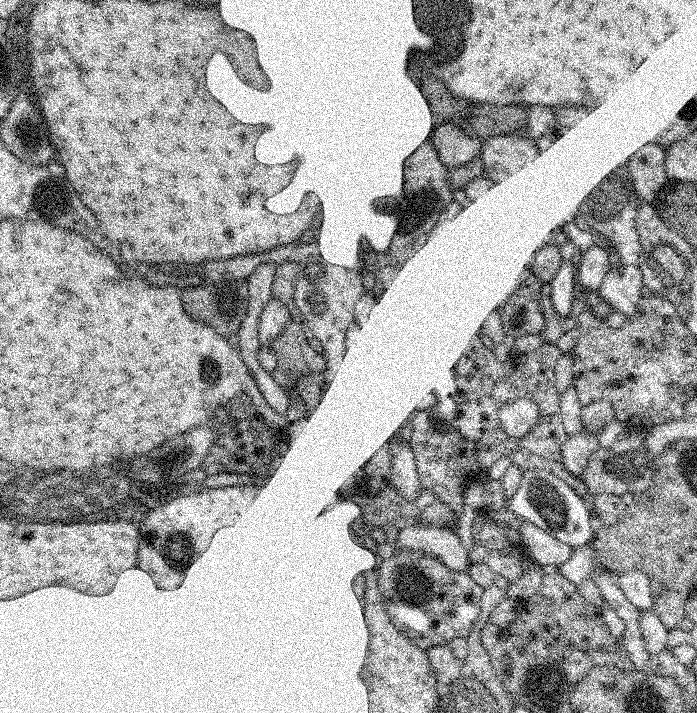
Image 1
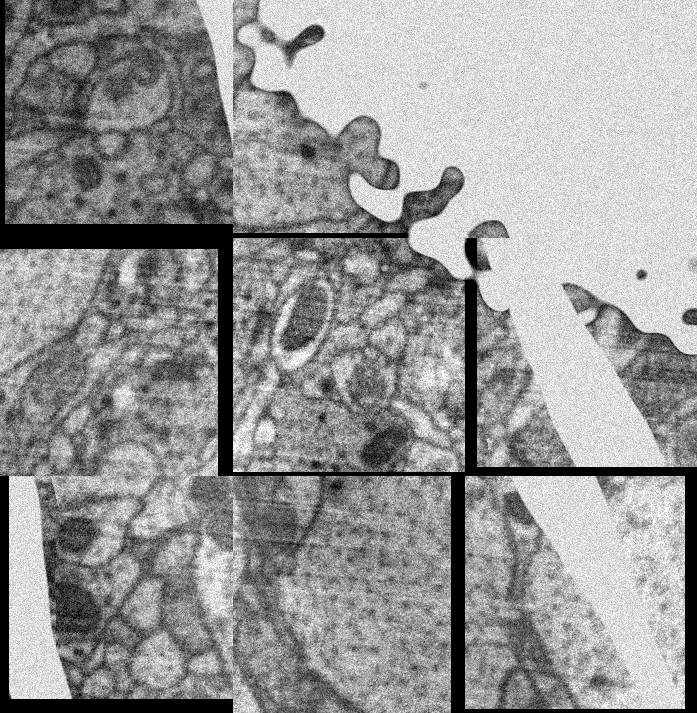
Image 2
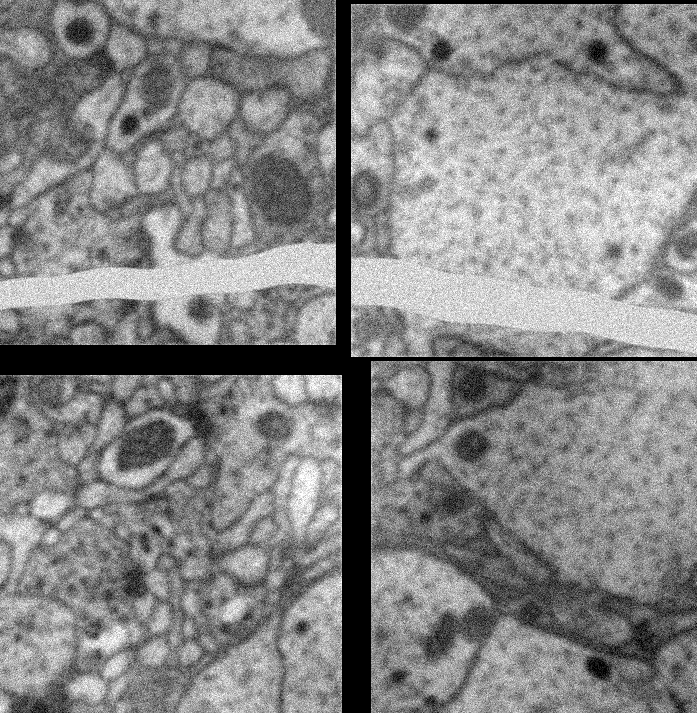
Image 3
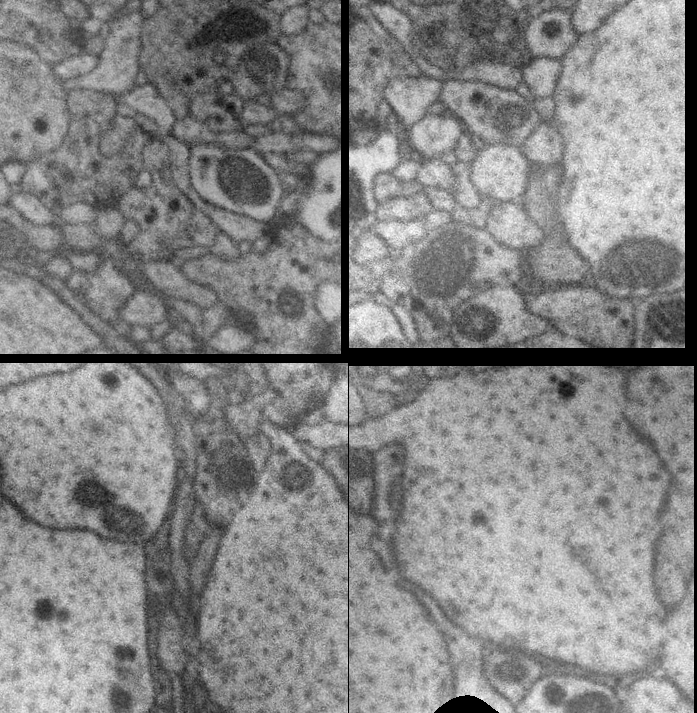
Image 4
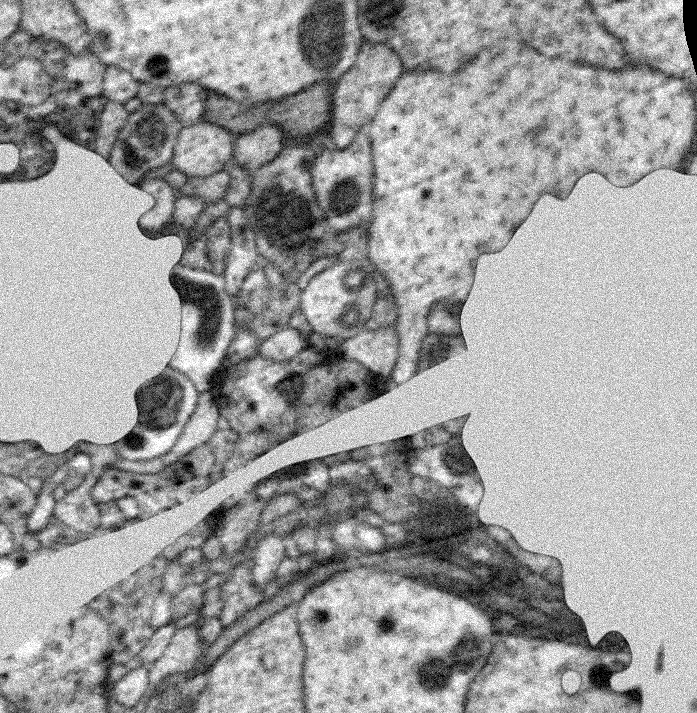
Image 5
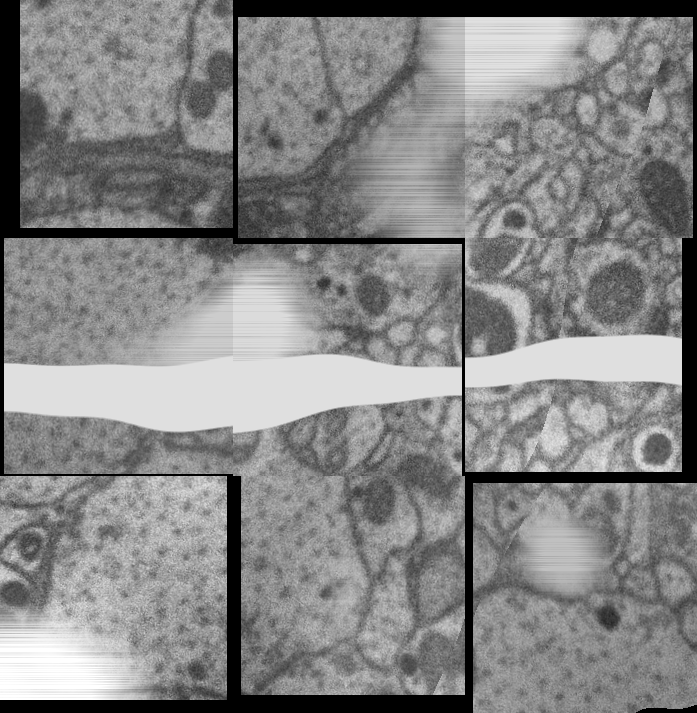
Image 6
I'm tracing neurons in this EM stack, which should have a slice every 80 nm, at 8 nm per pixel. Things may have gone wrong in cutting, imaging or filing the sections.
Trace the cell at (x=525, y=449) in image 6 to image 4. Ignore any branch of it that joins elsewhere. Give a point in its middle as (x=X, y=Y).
(x=433, y=135)

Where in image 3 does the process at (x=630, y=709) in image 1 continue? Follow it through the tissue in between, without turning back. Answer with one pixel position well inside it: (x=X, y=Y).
(x=19, y=645)

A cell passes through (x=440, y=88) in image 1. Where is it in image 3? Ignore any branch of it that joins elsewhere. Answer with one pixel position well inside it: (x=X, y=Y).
(x=306, y=78)

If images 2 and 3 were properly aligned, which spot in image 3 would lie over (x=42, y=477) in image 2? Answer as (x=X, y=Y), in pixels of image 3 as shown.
(x=397, y=210)

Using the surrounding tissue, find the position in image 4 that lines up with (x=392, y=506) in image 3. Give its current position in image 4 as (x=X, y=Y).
(x=223, y=417)

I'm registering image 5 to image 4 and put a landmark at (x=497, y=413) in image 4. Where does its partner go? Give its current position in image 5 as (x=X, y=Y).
(x=417, y=192)

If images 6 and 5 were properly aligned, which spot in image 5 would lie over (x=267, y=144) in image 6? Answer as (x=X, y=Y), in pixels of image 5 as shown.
(x=384, y=615)

